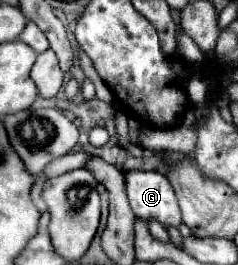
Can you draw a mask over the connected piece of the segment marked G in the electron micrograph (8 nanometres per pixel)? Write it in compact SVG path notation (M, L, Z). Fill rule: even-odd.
M124 170L124 186L130 208L136 216L144 220L156 218L164 226L178 226L182 222L176 194L168 178L164 178L162 174Z

